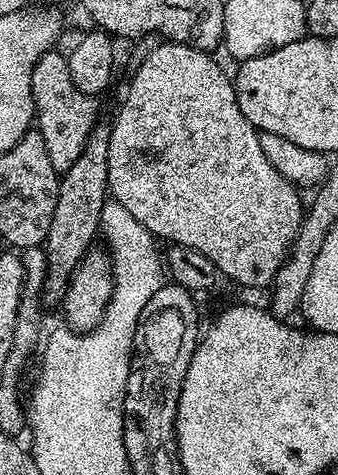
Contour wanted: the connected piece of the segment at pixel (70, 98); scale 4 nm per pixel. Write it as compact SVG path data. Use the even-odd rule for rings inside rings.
M50 51L44 53L35 63L35 71L31 75L33 88L33 112L35 114L36 132L43 135L43 147L47 147L47 155L51 159L51 167L60 175L66 173L83 155L83 147L97 126L97 101L89 97L75 83L71 83L69 58L64 52Z

